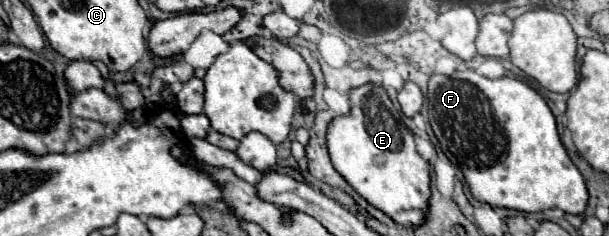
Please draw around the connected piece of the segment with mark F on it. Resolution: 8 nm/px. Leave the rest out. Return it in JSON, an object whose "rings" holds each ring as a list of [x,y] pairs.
{"rings":[[[470,69],[456,71],[452,77],[434,75],[428,83],[428,115],[444,155],[460,167],[476,201],[488,203],[490,207],[506,207],[526,213],[538,213],[546,209],[562,209],[564,213],[572,215],[584,213],[588,203],[584,177],[570,161],[558,137],[550,107],[526,83],[514,77],[486,79]]]}

